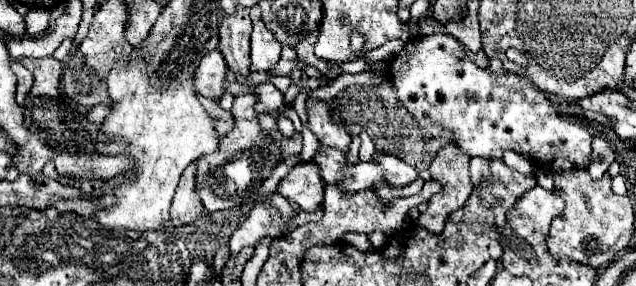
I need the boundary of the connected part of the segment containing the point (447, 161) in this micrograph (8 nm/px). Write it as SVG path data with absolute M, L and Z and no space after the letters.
M446 144L444 148L438 150L438 154L434 156L432 164L430 164L430 174L434 180L440 180L440 184L444 186L444 192L440 194L434 194L432 196L432 204L428 202L428 210L422 212L418 218L416 218L416 224L426 228L428 232L432 234L440 234L444 230L444 224L448 220L448 216L456 210L456 208L462 208L464 202L468 200L470 192L472 192L472 184L470 184L470 176L468 176L468 162L470 162L470 156L460 152L460 148L456 148L456 144Z

